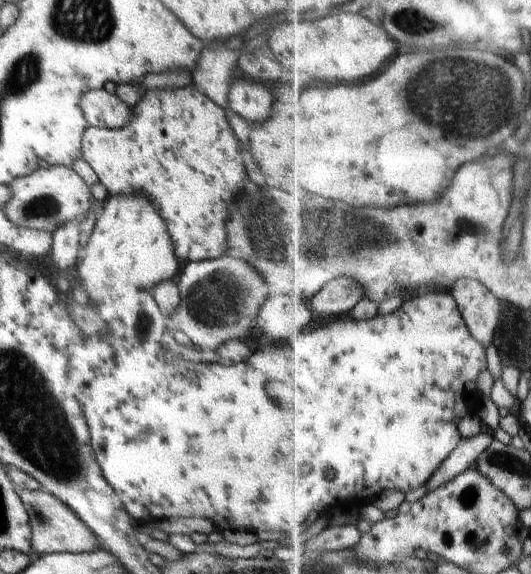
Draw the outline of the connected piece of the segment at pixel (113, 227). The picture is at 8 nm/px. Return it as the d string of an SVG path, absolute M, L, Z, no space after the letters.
M128 194L128 196L109 196L100 204L96 222L90 238L82 248L82 257L77 265L82 288L89 298L89 304L94 308L100 308L112 298L120 295L131 295L138 290L150 292L152 286L164 280L172 280L178 270L178 260L174 254L174 246L166 228L166 222L160 218L154 204L140 194Z

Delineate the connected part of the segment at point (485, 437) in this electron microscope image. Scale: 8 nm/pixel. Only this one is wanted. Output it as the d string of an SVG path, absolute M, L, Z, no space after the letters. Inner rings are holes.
M485 427L485 431L476 436L476 438L464 438L460 442L460 446L452 452L452 456L447 462L440 467L440 470L428 482L428 490L434 492L440 486L452 482L454 478L458 478L460 474L466 472L469 468L476 467L476 464L482 455L492 444L495 438L493 431Z

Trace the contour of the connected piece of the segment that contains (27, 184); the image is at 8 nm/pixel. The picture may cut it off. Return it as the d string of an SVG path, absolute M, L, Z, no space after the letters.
M38 166L24 178L14 178L10 184L10 200L2 207L6 218L17 227L53 233L72 220L83 222L88 216L94 198L84 180L65 166Z

